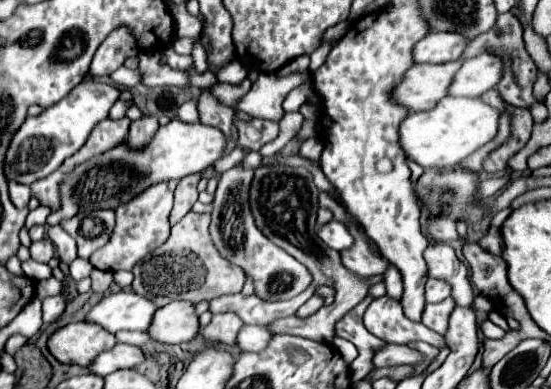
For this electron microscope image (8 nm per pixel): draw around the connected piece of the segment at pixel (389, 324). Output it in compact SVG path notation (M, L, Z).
M389 296L375 298L365 312L365 326L371 334L391 344L409 344L415 340L423 340L431 346L445 348L445 336L429 330L427 326L409 320L403 314L401 302Z

